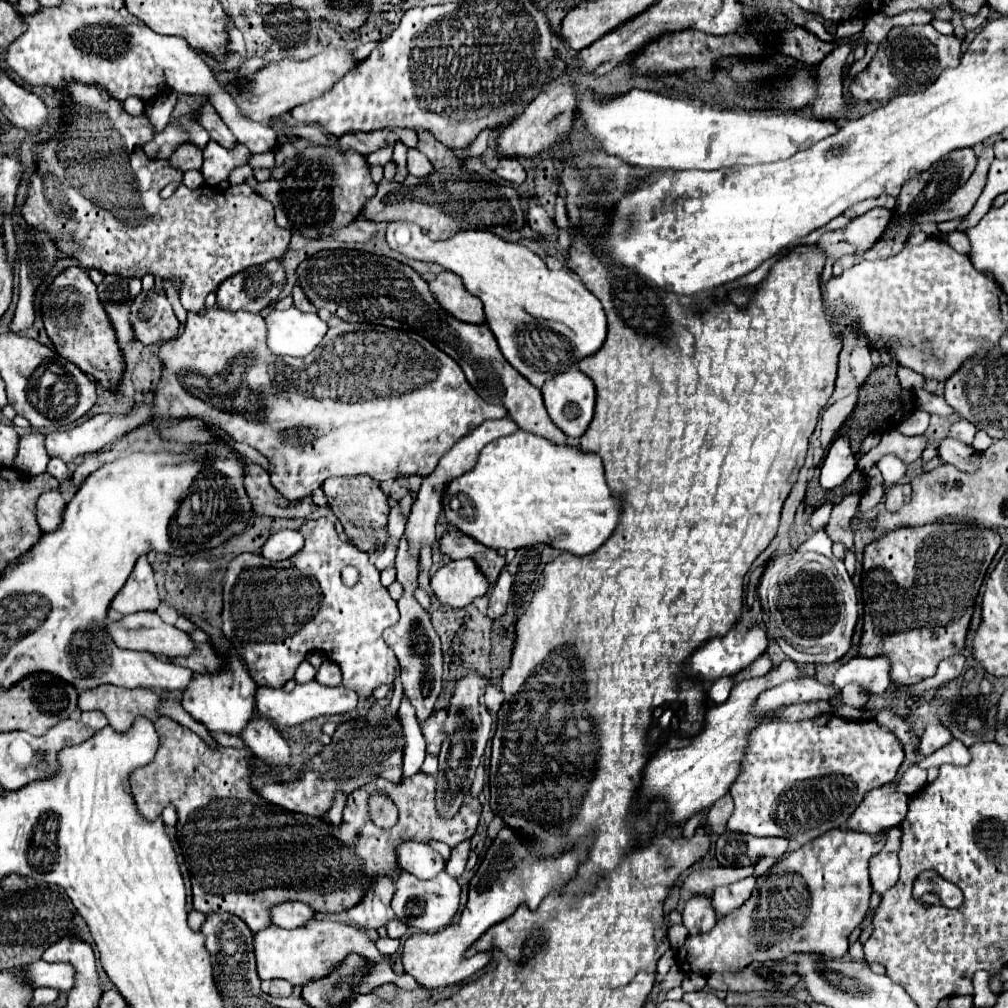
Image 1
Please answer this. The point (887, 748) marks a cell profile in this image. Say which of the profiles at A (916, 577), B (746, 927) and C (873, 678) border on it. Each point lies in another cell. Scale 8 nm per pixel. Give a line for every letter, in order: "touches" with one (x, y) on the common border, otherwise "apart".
A: apart
B: touches (822, 834)
C: apart

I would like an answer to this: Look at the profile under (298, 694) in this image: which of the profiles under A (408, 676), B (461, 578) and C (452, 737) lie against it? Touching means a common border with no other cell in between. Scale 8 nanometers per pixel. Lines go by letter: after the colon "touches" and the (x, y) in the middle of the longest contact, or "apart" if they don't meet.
A: apart
B: apart
C: apart

